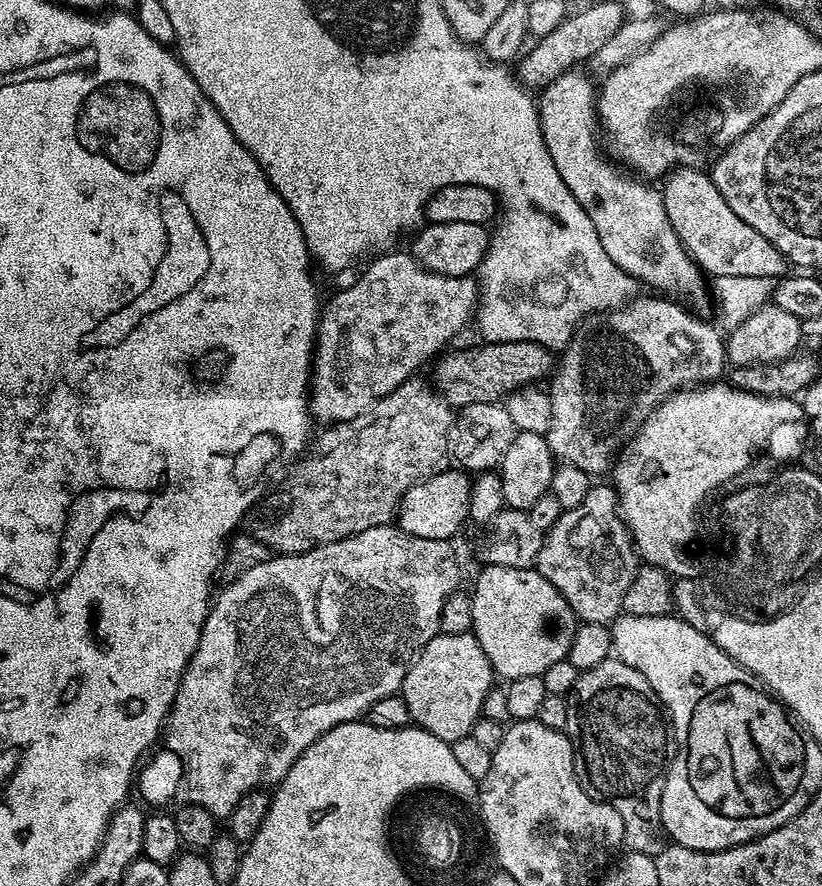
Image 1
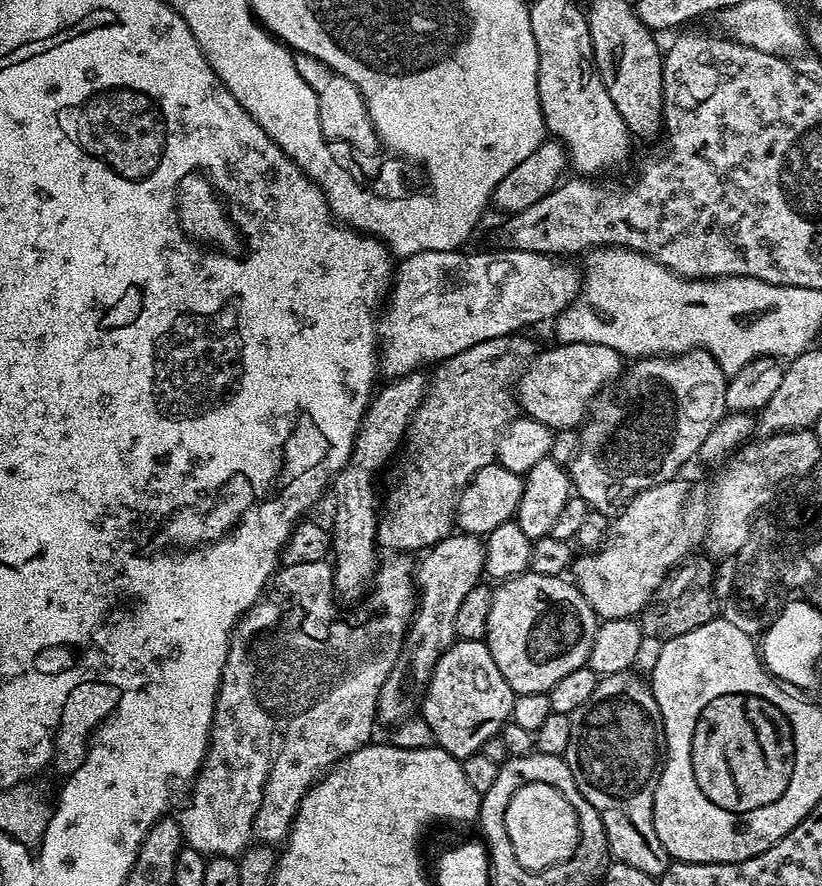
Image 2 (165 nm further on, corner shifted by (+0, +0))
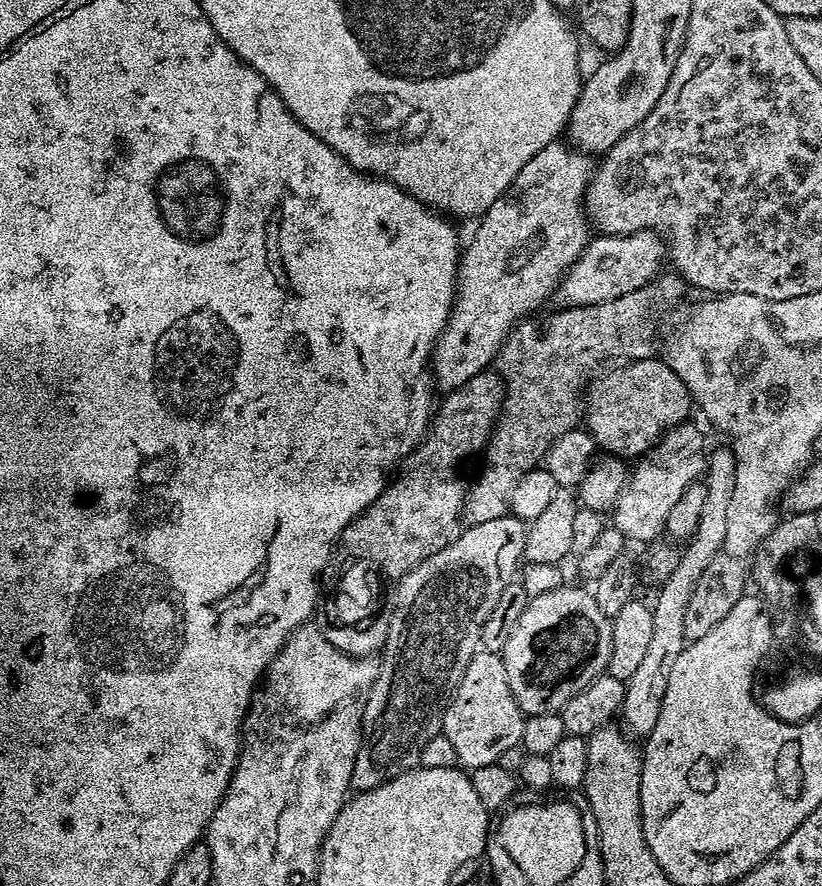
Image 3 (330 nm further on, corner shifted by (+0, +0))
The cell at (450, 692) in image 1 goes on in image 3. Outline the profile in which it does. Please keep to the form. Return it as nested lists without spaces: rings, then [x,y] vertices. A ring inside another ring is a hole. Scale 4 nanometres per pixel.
[[[481,650],[466,666],[462,682],[458,682],[452,699],[448,701],[442,721],[442,735],[450,738],[459,763],[471,770],[497,763],[500,755],[510,750],[510,746],[520,744],[525,719],[510,690],[510,682],[506,682],[503,655]]]

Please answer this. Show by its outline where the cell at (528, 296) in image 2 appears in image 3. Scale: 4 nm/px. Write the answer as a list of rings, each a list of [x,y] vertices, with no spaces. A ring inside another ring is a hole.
[[[654,231],[635,232],[625,236],[605,236],[597,235],[589,239],[584,253],[575,260],[568,268],[568,272],[560,279],[559,286],[556,287],[554,300],[561,309],[577,308],[578,306],[594,306],[602,302],[610,302],[614,298],[622,298],[622,294],[630,294],[639,288],[645,288],[648,284],[657,279],[656,271],[660,268],[660,263],[666,260],[666,241]]]

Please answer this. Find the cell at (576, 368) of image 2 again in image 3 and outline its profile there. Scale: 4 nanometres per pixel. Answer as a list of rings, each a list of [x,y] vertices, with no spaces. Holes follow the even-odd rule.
[[[663,359],[634,360],[613,368],[616,368],[613,372],[608,372],[605,376],[597,375],[587,385],[586,430],[605,453],[621,458],[639,458],[654,448],[657,440],[668,429],[675,428],[677,424],[685,423],[689,419],[688,411],[693,411],[694,401],[682,378],[678,378],[678,374],[674,374],[674,370],[670,370],[670,366]]]

